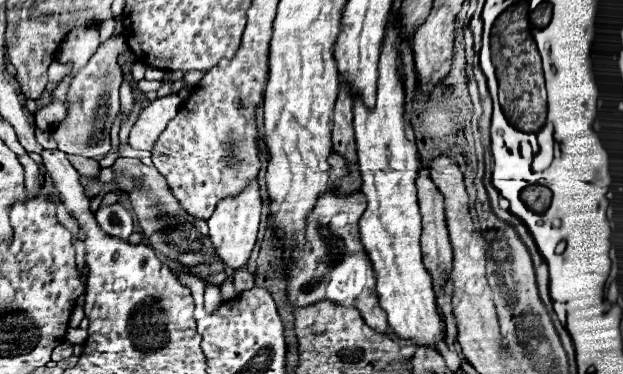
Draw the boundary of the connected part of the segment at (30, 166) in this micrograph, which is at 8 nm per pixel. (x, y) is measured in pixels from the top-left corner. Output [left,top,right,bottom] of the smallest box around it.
[18,152,40,192]

